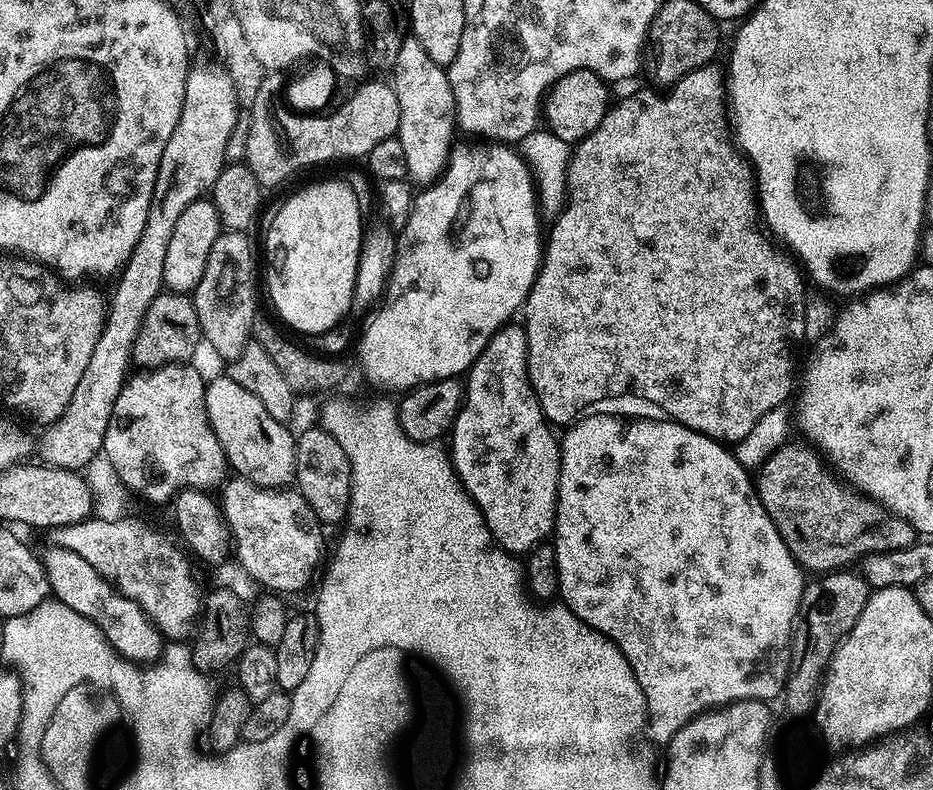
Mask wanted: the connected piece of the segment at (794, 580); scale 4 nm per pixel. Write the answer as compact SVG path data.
M592 415L577 419L560 440L560 481L554 529L556 569L560 583L558 596L564 607L569 608L582 622L586 622L586 626L610 638L626 662L630 662L630 670L634 670L634 678L638 678L638 686L642 686L648 707L647 739L653 745L667 746L674 734L678 734L678 730L704 713L740 701L772 702L775 696L777 699L783 693L788 683L792 662L792 633L796 618L800 615L800 599L804 593L806 576L790 554L786 542L782 542L782 534L778 534L774 522L770 522L766 510L760 505L749 469L740 465L735 455L720 441L711 440L667 418L632 420L629 424L623 424L612 416Z

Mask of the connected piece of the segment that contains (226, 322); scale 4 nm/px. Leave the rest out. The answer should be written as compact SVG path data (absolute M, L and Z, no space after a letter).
M221 231L220 237L210 246L206 270L194 293L194 303L201 337L224 362L237 360L244 347L253 339L252 324L256 321L256 256L252 244L243 232Z

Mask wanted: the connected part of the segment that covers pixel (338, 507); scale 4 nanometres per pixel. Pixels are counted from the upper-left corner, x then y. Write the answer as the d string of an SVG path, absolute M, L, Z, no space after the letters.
M322 426L308 428L304 433L296 436L296 478L295 487L300 495L306 498L310 510L320 519L321 525L336 524L345 519L348 515L348 503L352 500L352 461L338 446L338 442Z

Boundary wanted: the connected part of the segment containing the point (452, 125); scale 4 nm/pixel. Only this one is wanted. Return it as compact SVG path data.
M408 34L396 46L396 56L390 69L400 107L400 131L402 146L406 150L408 175L417 185L427 186L439 177L448 163L448 155L454 147L452 135L457 135L456 103L454 102L448 73L422 50L416 37Z

